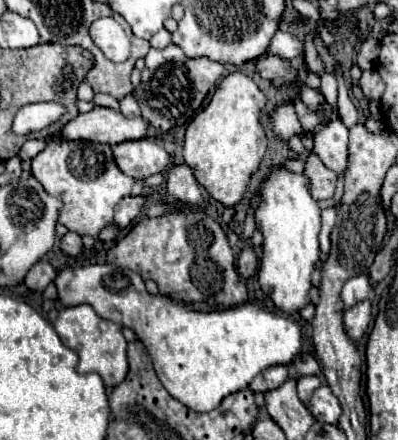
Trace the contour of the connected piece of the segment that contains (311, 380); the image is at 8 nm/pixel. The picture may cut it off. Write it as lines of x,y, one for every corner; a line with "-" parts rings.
317,376
300,377
297,381
297,392
301,402
309,410
309,400
315,389
321,386
321,381

